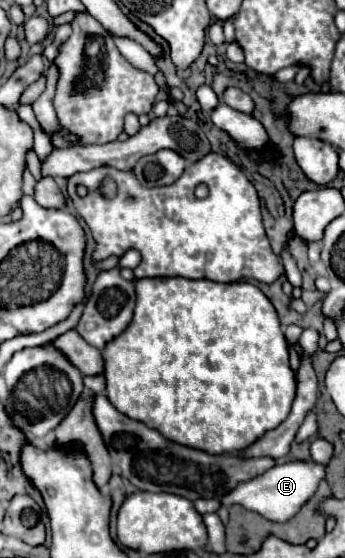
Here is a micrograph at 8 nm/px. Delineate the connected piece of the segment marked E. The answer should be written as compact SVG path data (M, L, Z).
M291 461L283 465L271 467L263 477L255 477L255 481L247 481L247 485L239 485L239 489L233 489L223 497L223 505L243 505L249 511L255 511L269 521L283 523L289 521L307 501L309 497L317 491L319 481L325 477L325 467L317 465L313 461Z

